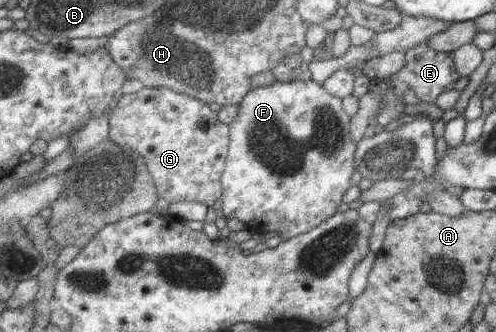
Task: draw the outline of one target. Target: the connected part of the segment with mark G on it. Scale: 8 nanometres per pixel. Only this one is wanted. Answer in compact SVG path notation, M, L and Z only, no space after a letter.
M144 87L134 94L124 95L118 107L112 111L109 137L122 148L130 148L143 155L161 198L170 204L194 201L212 206L223 197L223 175L227 170L231 145L230 128L228 124L220 122L217 107L210 103L170 88Z

